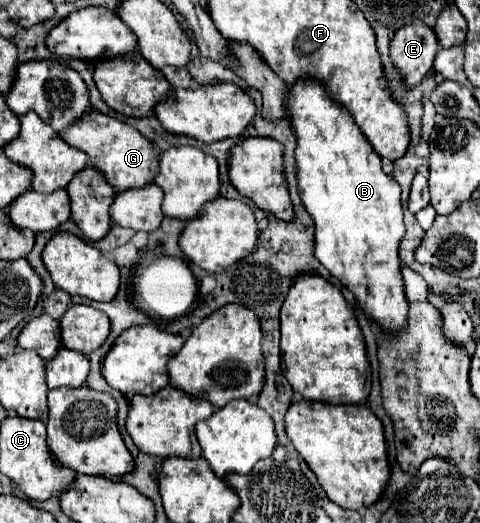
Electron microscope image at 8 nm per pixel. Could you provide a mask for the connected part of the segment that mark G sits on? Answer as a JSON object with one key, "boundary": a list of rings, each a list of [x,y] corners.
{"boundary":[[[88,110],[80,120],[76,120],[68,130],[60,132],[62,140],[66,140],[70,146],[80,148],[88,154],[94,168],[98,168],[108,184],[116,188],[116,192],[144,188],[146,184],[152,184],[152,176],[156,174],[156,164],[160,154],[154,150],[152,140],[144,138],[136,128],[102,114],[98,110]]]}

